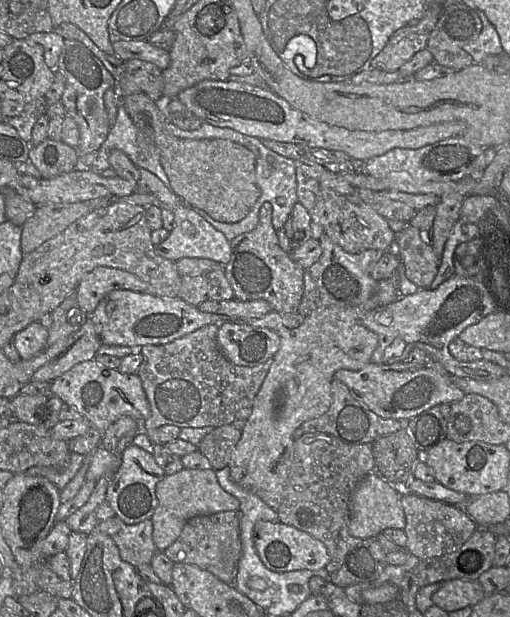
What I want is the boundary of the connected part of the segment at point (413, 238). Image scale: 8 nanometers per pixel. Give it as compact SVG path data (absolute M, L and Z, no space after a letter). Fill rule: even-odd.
M406 226L396 234L391 252L400 258L409 281L420 288L427 289L434 281L440 259L433 251L431 243L413 226Z

